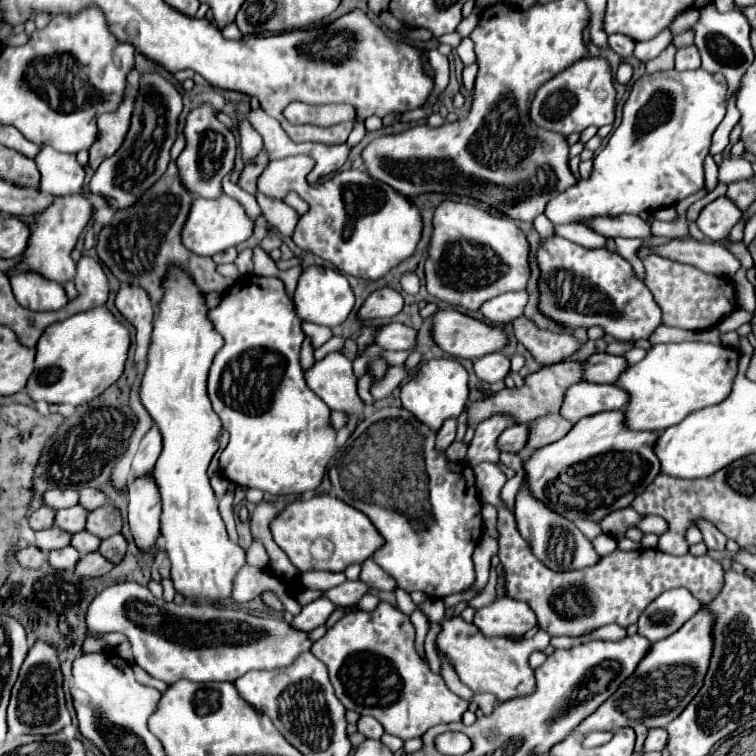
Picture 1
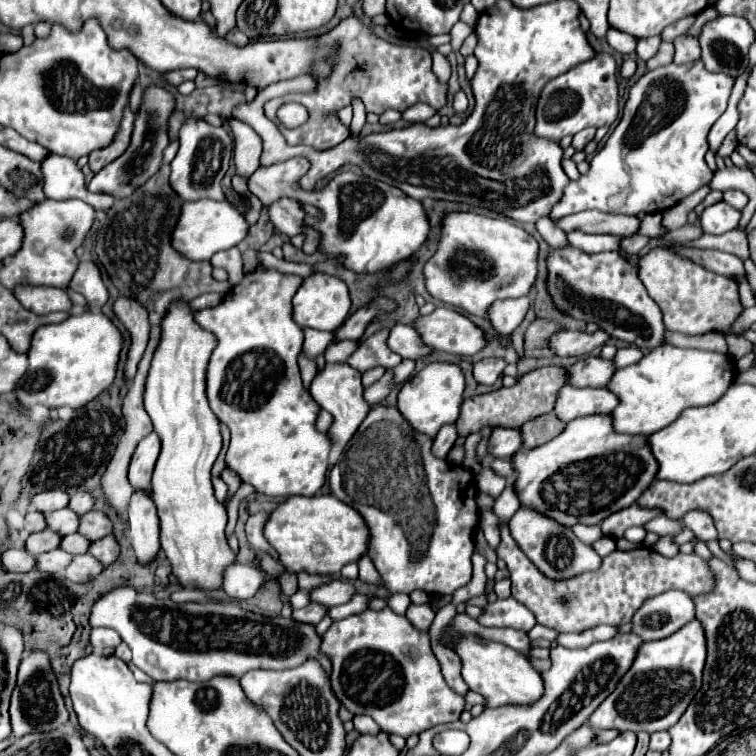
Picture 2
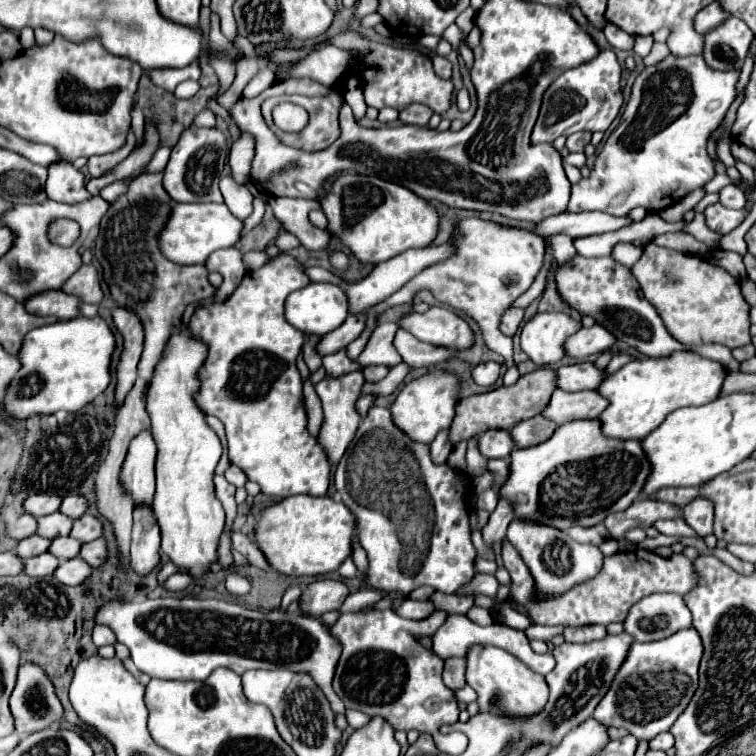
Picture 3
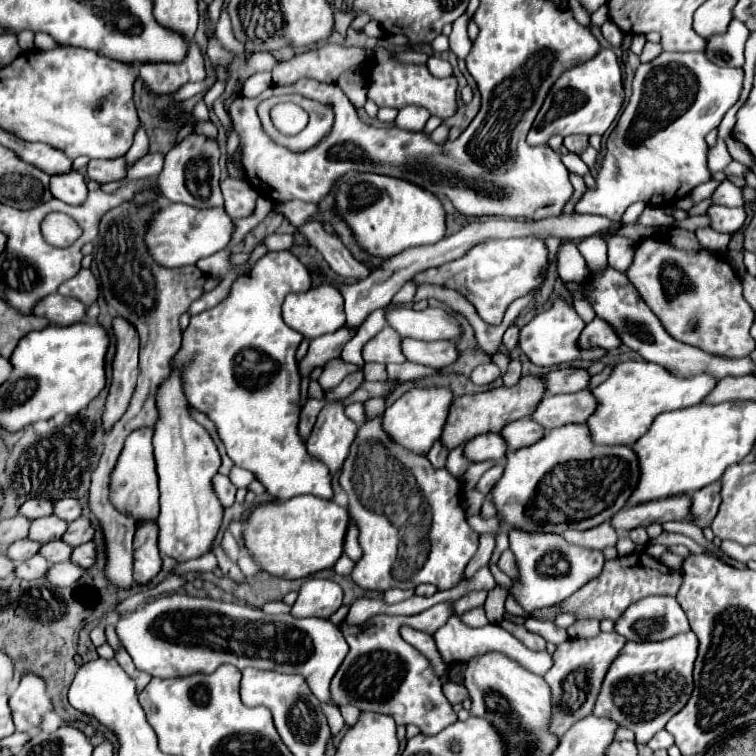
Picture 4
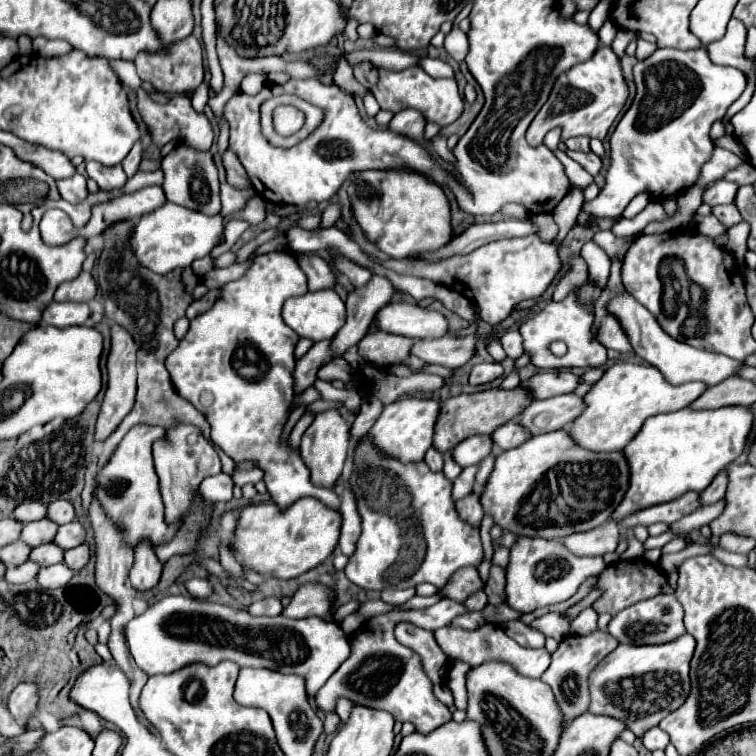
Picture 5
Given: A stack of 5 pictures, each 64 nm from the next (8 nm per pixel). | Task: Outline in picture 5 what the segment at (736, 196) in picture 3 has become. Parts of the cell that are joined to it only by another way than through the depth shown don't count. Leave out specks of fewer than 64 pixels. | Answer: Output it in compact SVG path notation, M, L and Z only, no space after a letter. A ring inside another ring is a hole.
M718 180L712 186L708 186L702 194L702 202L708 206L718 206L718 204L732 204L734 196L736 196L736 184L734 182L726 182L726 180Z

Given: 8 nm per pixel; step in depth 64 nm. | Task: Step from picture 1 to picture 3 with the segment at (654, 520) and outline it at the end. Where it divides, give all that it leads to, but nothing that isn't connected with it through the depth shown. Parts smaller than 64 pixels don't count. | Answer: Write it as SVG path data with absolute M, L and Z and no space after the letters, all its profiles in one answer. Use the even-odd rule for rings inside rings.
M682 518L660 520L654 526L658 528L660 534L666 534L666 536L692 536L692 538L696 538L696 532L692 532L692 528Z

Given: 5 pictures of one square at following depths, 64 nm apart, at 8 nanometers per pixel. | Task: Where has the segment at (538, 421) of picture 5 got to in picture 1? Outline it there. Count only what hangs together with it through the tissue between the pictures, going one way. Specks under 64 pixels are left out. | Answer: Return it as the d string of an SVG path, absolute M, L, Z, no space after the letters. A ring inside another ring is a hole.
M578 382L566 390L564 402L560 406L560 414L574 424L576 420L598 412L620 410L626 406L626 402L628 402L626 392L612 384L600 386L600 384Z

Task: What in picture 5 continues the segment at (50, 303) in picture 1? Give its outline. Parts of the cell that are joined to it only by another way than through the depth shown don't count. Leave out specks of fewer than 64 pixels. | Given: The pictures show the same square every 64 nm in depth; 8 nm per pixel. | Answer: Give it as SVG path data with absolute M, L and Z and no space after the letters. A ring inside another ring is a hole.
M52 302L46 310L42 320L56 328L66 326L82 326L90 318L90 306L88 304L56 304Z

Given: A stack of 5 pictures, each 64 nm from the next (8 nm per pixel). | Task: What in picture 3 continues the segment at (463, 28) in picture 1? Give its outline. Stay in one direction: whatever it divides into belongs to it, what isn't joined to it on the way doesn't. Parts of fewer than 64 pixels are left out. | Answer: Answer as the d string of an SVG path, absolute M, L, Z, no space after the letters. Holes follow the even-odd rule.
M451 24L445 30L443 37L444 39L448 40L453 49L456 50L458 48L460 40L462 39L462 32L456 24Z

